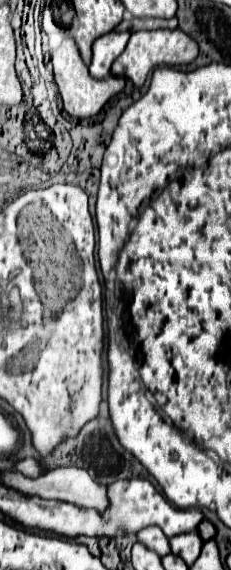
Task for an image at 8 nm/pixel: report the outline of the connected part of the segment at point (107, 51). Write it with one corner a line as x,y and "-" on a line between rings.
106,33
102,37
98,37
94,41
92,47
92,63
90,63
90,75
94,79
104,79
110,75
110,67
114,63
114,59
124,51
126,43
128,43
130,33

